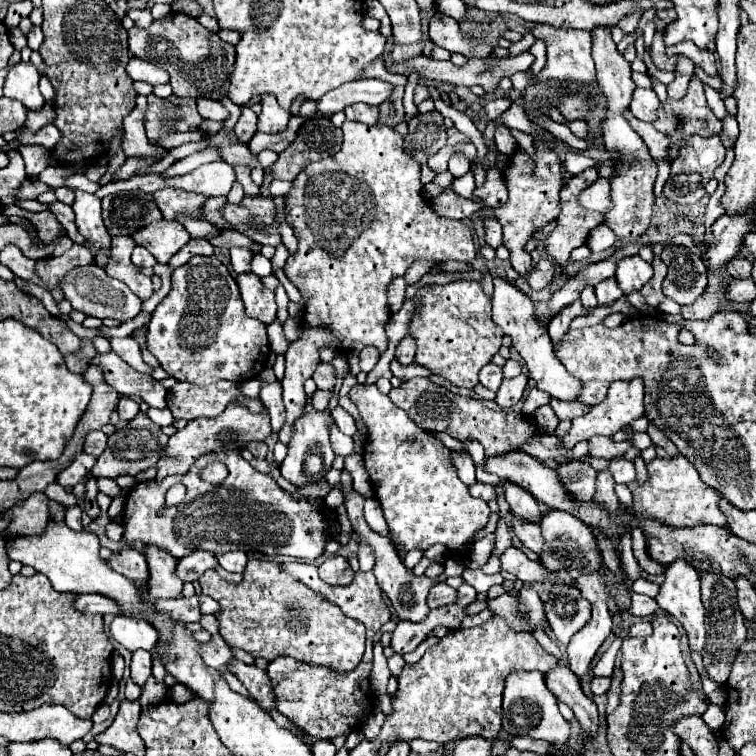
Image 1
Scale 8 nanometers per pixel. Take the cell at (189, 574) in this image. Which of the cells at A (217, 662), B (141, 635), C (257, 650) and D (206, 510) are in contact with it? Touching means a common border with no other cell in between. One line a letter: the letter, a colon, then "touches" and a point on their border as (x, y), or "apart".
A: apart
B: apart
C: touches (204, 572)
D: touches (197, 550)

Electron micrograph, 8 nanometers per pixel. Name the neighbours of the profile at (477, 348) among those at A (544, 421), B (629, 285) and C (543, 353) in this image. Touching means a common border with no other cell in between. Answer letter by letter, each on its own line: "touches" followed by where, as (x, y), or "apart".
A: apart
B: apart
C: touches (492, 319)

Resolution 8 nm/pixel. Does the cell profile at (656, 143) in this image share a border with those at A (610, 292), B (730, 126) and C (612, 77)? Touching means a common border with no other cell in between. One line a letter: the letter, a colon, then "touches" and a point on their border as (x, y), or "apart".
A: apart
B: apart
C: touches (648, 150)

